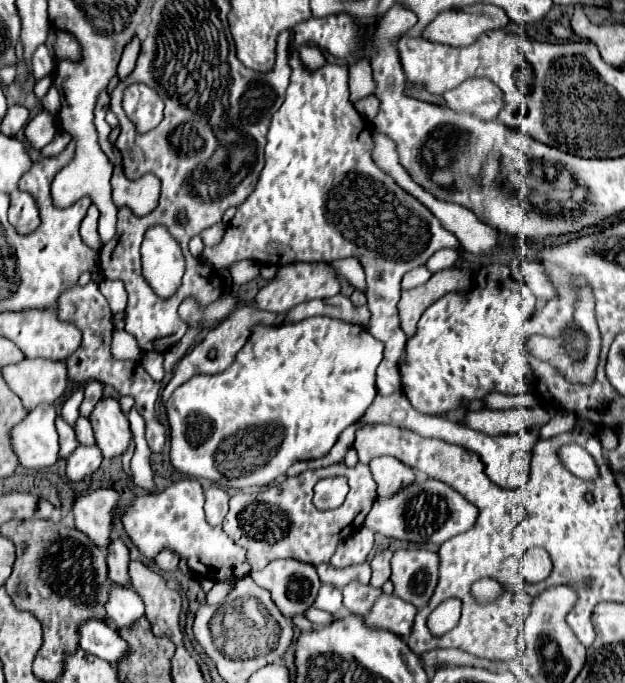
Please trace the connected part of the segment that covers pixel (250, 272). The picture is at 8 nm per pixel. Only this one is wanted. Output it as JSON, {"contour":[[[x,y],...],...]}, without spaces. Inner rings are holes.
{"contour":[[[241,260],[241,262],[233,262],[231,264],[231,276],[233,276],[233,284],[241,286],[251,282],[253,278],[259,276],[259,266],[251,260]]]}

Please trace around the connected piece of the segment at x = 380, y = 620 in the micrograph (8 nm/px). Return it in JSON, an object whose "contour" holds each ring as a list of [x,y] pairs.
{"contour":[[[383,592],[363,620],[365,620],[365,626],[369,628],[389,630],[389,632],[395,632],[397,636],[409,636],[415,614],[417,614],[417,608],[413,608],[413,604]]]}

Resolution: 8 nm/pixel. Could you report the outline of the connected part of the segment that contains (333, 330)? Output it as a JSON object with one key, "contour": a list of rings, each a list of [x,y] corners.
{"contour":[[[313,316],[281,326],[257,324],[235,362],[225,372],[193,376],[167,400],[171,464],[181,474],[207,478],[223,488],[243,490],[265,486],[275,478],[285,476],[291,464],[325,456],[337,442],[339,434],[363,416],[377,394],[375,370],[381,360],[381,340],[371,336],[367,328],[359,324],[347,324],[327,316]]]}

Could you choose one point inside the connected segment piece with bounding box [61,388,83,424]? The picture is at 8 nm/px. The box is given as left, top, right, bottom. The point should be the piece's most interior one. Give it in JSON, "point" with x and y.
{"point":[70,411]}

